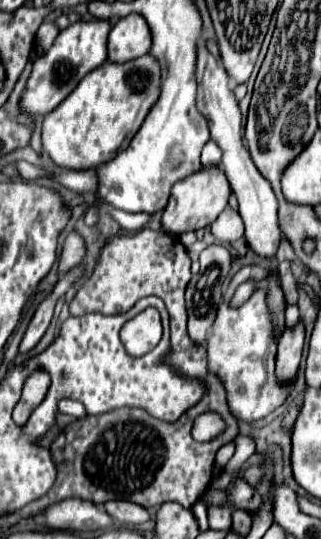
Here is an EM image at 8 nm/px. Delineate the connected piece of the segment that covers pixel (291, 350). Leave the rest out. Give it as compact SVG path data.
M302 318L298 320L296 326L288 328L284 326L280 344L278 344L278 360L276 360L276 374L282 382L290 382L290 378L296 374L300 358L302 358L302 348L304 348L304 322Z

